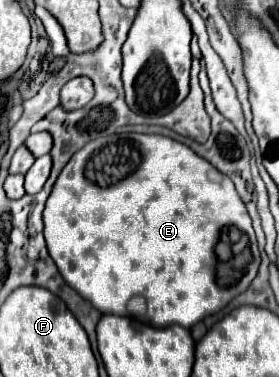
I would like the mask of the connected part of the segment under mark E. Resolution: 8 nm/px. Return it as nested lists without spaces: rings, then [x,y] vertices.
[[[111,134],[111,136],[101,136],[91,142],[87,142],[81,150],[77,150],[67,166],[61,170],[57,182],[53,184],[53,190],[47,198],[45,210],[43,210],[43,222],[45,222],[45,240],[47,240],[47,250],[57,264],[63,280],[83,294],[93,306],[97,306],[101,312],[107,314],[125,314],[127,312],[127,302],[131,296],[145,296],[147,300],[147,322],[155,328],[159,326],[169,326],[169,324],[181,324],[183,328],[191,328],[195,322],[203,320],[209,314],[219,312],[229,300],[239,296],[255,278],[257,268],[259,268],[259,250],[257,250],[257,240],[255,232],[251,226],[251,218],[247,214],[247,208],[243,200],[239,198],[233,182],[215,170],[213,164],[209,164],[205,158],[197,156],[189,146],[175,142],[165,136],[157,134]]]

